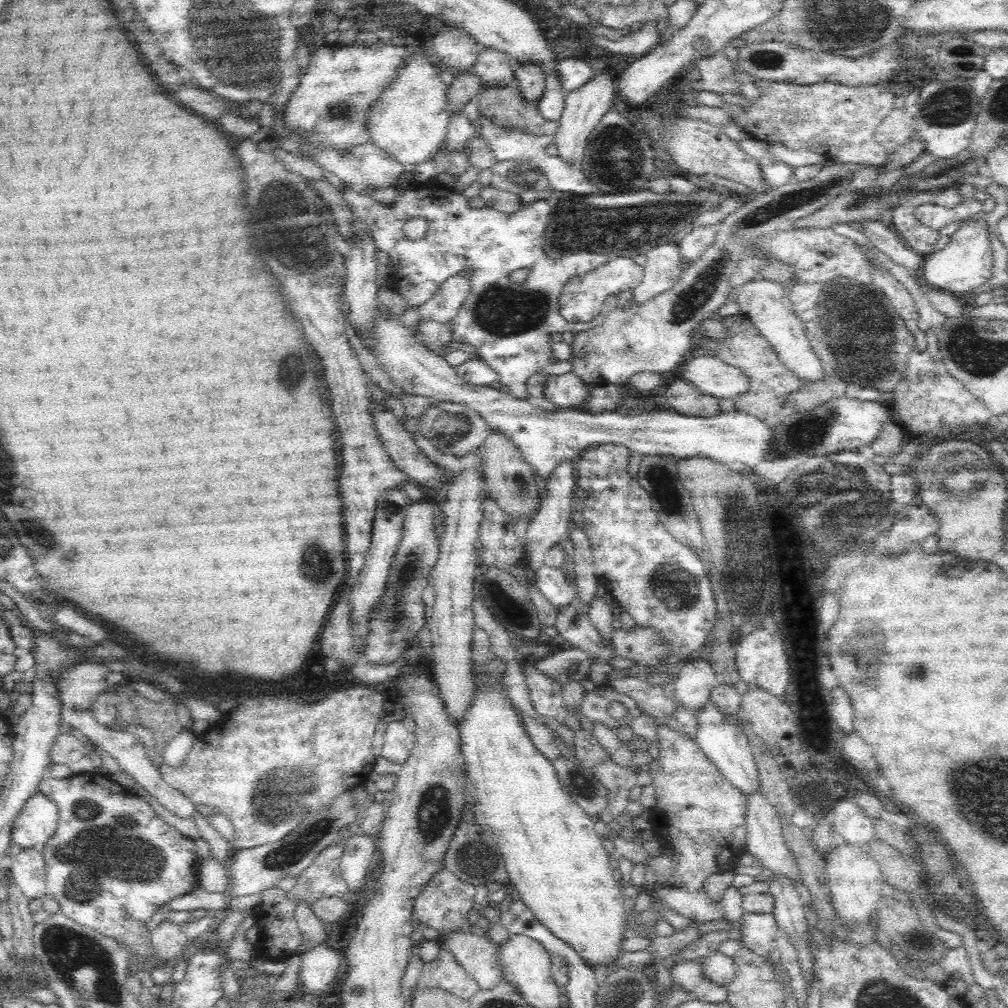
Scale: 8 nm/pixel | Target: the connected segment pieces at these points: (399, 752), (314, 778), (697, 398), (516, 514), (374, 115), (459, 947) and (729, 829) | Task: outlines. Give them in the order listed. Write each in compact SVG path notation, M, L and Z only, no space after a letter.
M392 722L383 736L381 756L390 762L396 763L396 766L402 766L408 759L411 749L414 747L414 742L415 734L409 722Z
M365 685L346 688L346 690L335 690L332 694L324 696L320 700L316 700L316 702L296 700L296 698L278 696L278 694L276 696L248 698L234 712L223 714L221 719L212 724L208 732L197 736L193 740L194 745L180 768L172 768L172 766L162 763L162 766L159 768L160 775L162 775L164 782L168 783L173 789L179 790L185 797L188 797L192 804L214 806L218 809L218 812L225 814L235 829L234 843L231 845L233 851L275 843L290 835L290 832L294 831L300 825L300 822L306 817L308 812L316 812L316 808L332 802L338 794L344 793L344 790L352 790L366 783L369 778L374 777L373 767L375 765L375 755L372 749L372 737L375 734L376 724L380 722L383 716L384 702L385 700L380 692L375 691L371 686Z
M676 378L664 394L669 410L686 416L716 416L722 413L719 399L702 394L693 384Z
M492 429L485 441L479 446L481 457L485 464L484 476L488 497L496 501L496 505L508 515L513 522L520 522L524 526L532 520L536 514L536 508L540 502L539 490L534 481L530 465L524 461L522 453L514 445L512 438L498 429Z
M426 52L410 53L406 64L398 70L396 80L378 98L378 104L370 106L366 116L366 127L371 141L388 154L411 169L416 164L430 159L442 145L451 115L447 103L447 86L440 78L439 66L432 65Z
M450 933L437 938L458 964L474 978L480 990L492 990L503 981L496 945L490 938L470 933Z
M659 721L658 740L660 754L648 765L646 773L651 774L651 785L656 791L656 806L650 812L651 830L664 852L660 856L650 856L650 860L646 860L646 864L650 865L656 874L656 881L650 892L652 902L644 912L638 914L636 922L655 929L657 922L663 918L657 908L658 905L666 905L687 919L701 923L724 920L724 911L720 903L712 901L702 888L708 876L726 870L726 865L735 867L736 860L746 853L747 798L720 774L710 760L706 759L698 742L693 738L679 734L671 730L665 722Z

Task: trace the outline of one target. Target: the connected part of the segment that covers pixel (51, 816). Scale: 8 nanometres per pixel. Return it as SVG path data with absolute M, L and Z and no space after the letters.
M42 793L32 795L14 820L11 840L15 842L16 849L38 848L41 849L52 836L58 825L58 809L50 797Z

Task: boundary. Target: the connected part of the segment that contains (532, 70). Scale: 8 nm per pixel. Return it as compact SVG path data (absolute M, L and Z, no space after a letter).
M516 61L513 64L515 78L518 79L519 91L523 102L529 106L537 106L540 96L544 92L546 73L540 65L534 63L520 63Z

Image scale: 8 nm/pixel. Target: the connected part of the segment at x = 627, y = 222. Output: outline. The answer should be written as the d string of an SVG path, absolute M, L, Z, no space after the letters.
M549 190L546 200L551 213L545 232L544 255L565 259L568 255L584 252L616 257L646 255L662 244L672 243L675 235L690 225L702 212L719 209L722 198L731 192L697 190L690 196L682 194L654 194L650 190L614 193L613 195L572 195L569 192Z

